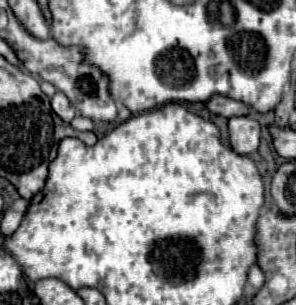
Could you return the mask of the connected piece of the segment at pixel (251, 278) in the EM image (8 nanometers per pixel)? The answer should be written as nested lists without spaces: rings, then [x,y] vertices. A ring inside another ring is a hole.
[[[251,265],[251,267],[249,267],[249,273],[247,273],[247,283],[249,283],[253,289],[261,289],[261,287],[263,287],[263,281],[265,281],[263,271],[261,271],[257,265]]]

